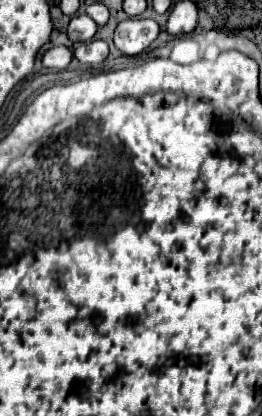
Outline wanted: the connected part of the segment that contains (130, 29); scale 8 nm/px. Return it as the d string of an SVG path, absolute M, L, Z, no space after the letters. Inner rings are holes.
M128 18L116 26L114 46L126 56L136 56L156 40L158 32L160 26L154 20Z

